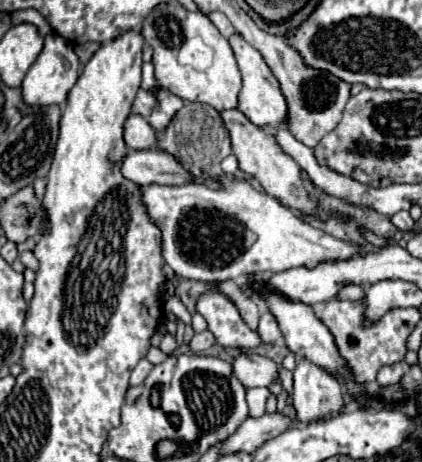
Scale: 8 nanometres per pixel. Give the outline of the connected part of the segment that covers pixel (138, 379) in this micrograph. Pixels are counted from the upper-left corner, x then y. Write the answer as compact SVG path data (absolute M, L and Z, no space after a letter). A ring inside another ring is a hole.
M142 359L142 361L140 361L140 363L134 367L134 371L132 371L130 385L140 385L140 383L144 383L146 375L150 373L150 369L152 369L152 363L150 363L148 359Z

